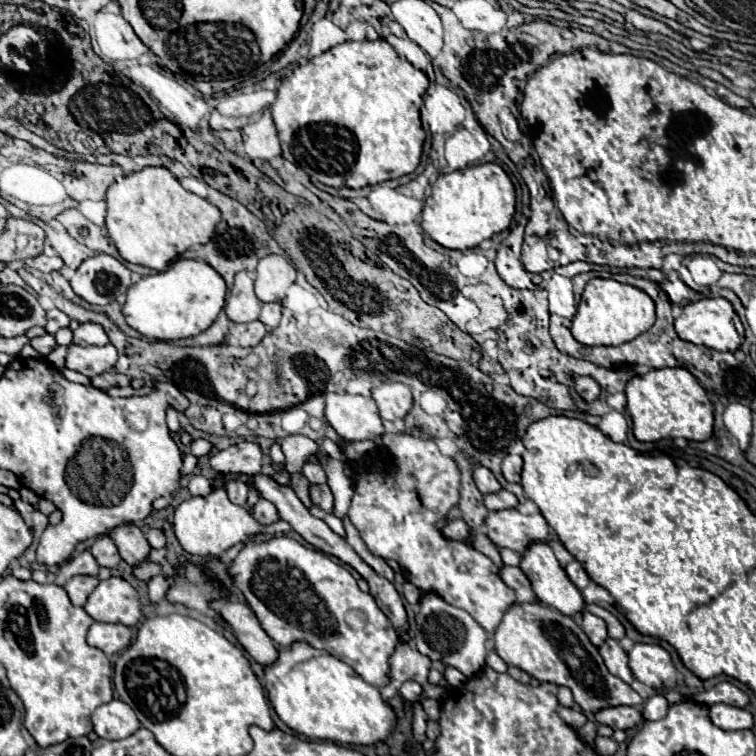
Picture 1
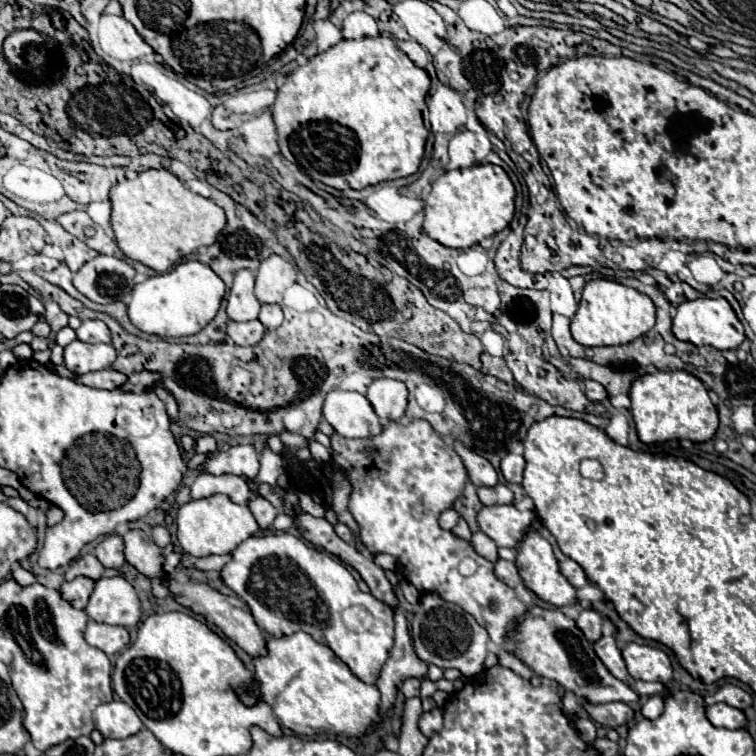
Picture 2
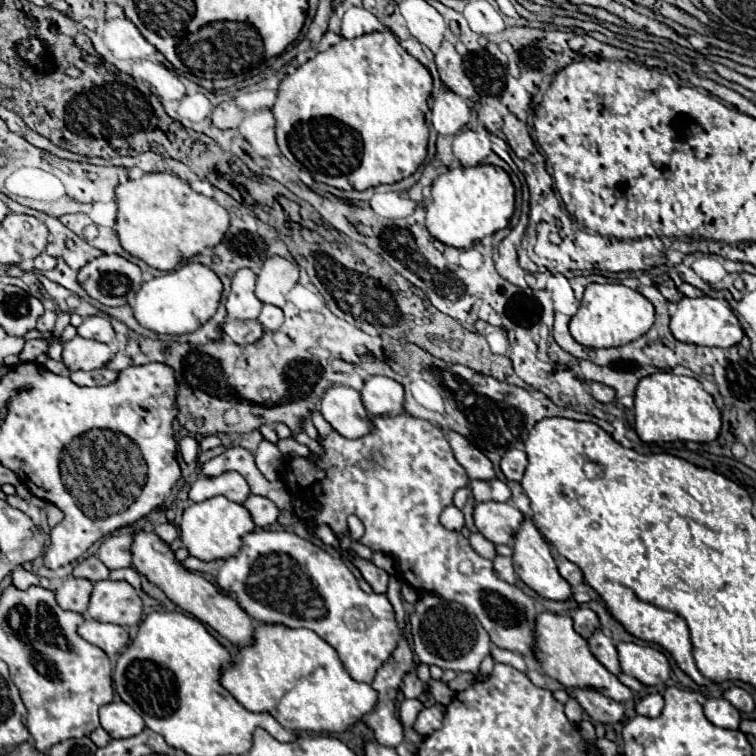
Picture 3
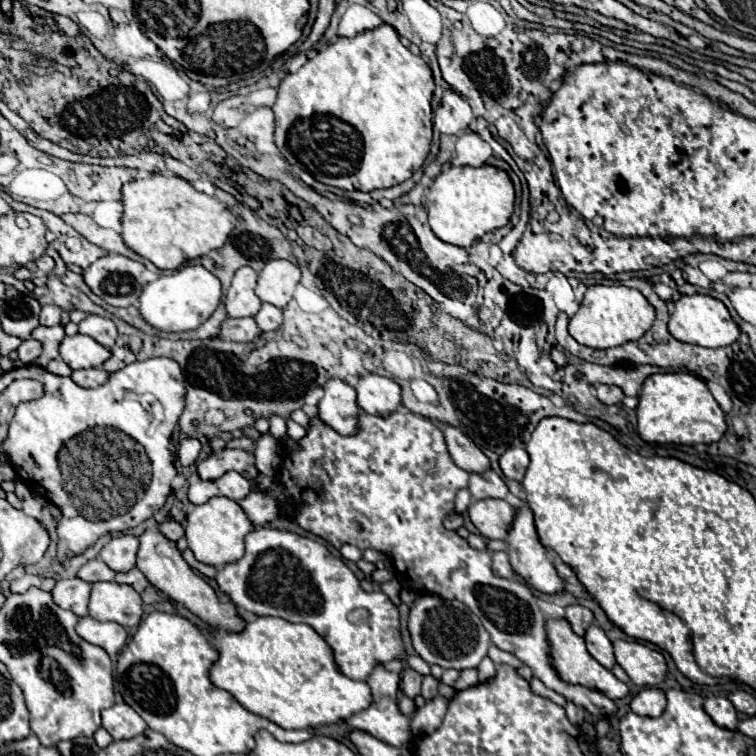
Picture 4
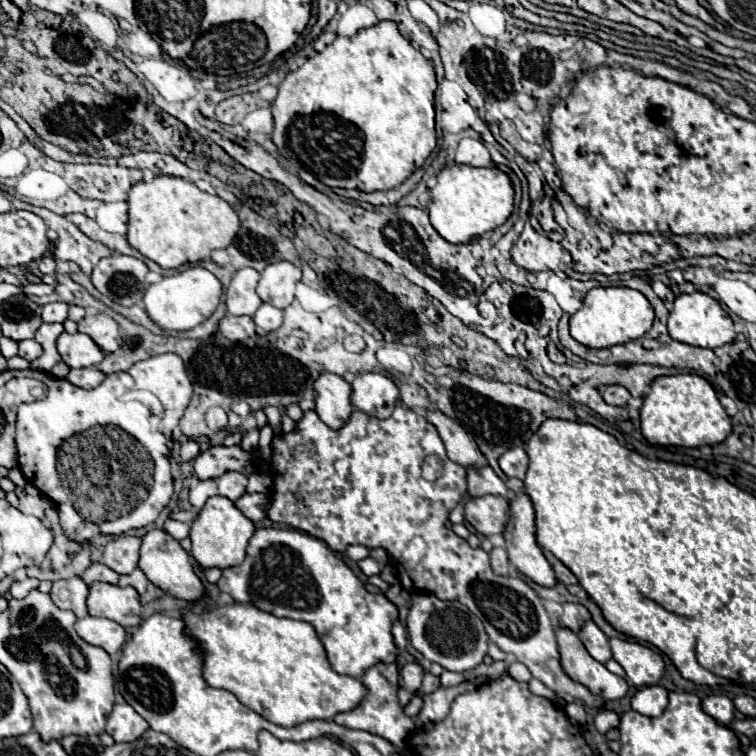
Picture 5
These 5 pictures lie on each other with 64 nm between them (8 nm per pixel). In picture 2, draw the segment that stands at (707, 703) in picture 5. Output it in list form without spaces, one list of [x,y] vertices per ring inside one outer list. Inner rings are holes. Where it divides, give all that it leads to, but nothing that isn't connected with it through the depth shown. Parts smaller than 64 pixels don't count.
[[[728,704],[706,706],[706,716],[714,726],[720,726],[720,728],[744,728],[746,726],[744,712]]]

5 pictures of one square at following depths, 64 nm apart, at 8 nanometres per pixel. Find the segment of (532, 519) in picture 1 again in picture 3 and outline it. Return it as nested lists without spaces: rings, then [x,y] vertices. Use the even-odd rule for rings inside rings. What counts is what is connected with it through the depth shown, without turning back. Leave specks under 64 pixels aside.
[[[480,502],[474,506],[474,524],[494,544],[510,544],[526,514],[506,502]]]

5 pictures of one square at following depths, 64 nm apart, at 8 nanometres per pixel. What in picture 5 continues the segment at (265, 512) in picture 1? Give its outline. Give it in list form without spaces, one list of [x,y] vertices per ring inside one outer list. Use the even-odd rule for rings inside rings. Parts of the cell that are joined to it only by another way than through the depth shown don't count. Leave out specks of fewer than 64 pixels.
[[[244,494],[234,504],[246,518],[250,518],[252,522],[260,522],[262,518],[266,518],[270,496],[268,494]]]

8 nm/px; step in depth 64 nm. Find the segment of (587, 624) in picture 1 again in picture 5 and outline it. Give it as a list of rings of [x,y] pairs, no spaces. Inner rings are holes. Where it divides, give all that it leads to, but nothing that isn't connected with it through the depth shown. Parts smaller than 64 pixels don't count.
[[[566,602],[562,608],[564,608],[564,612],[558,618],[558,626],[564,626],[564,628],[568,628],[572,632],[578,632],[580,626],[586,620],[590,620],[590,612],[582,604],[570,604],[570,602]]]

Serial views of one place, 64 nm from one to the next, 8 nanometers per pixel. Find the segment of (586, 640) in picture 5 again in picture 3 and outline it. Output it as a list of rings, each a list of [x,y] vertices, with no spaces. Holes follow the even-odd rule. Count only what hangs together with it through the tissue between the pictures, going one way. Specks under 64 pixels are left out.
[[[600,630],[596,632],[596,636],[592,636],[592,640],[588,640],[590,652],[612,672],[612,674],[620,674],[620,664],[618,664],[618,656],[616,656],[616,648],[612,644],[612,640]]]

